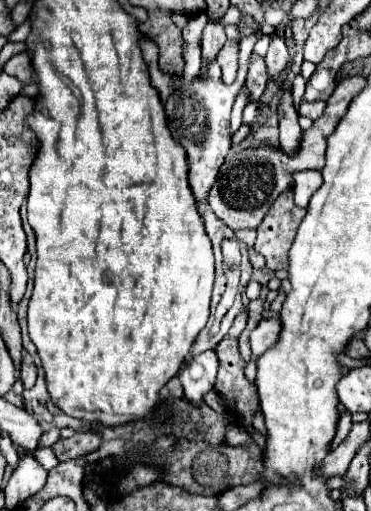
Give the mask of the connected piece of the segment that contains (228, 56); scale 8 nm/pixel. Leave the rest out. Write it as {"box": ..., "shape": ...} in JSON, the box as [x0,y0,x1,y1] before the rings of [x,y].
{"box":[218,41,238,85],"shape":[[[228,41],[218,53],[218,65],[222,67],[222,79],[230,85],[236,79],[238,69],[238,43]]]}

